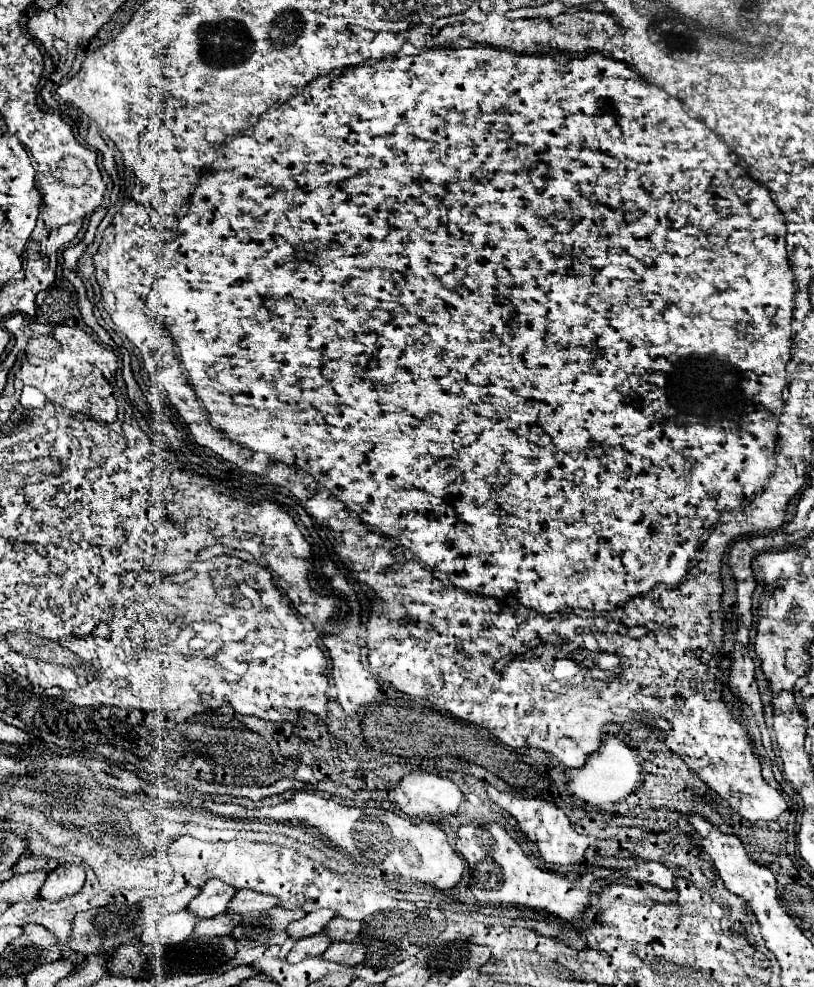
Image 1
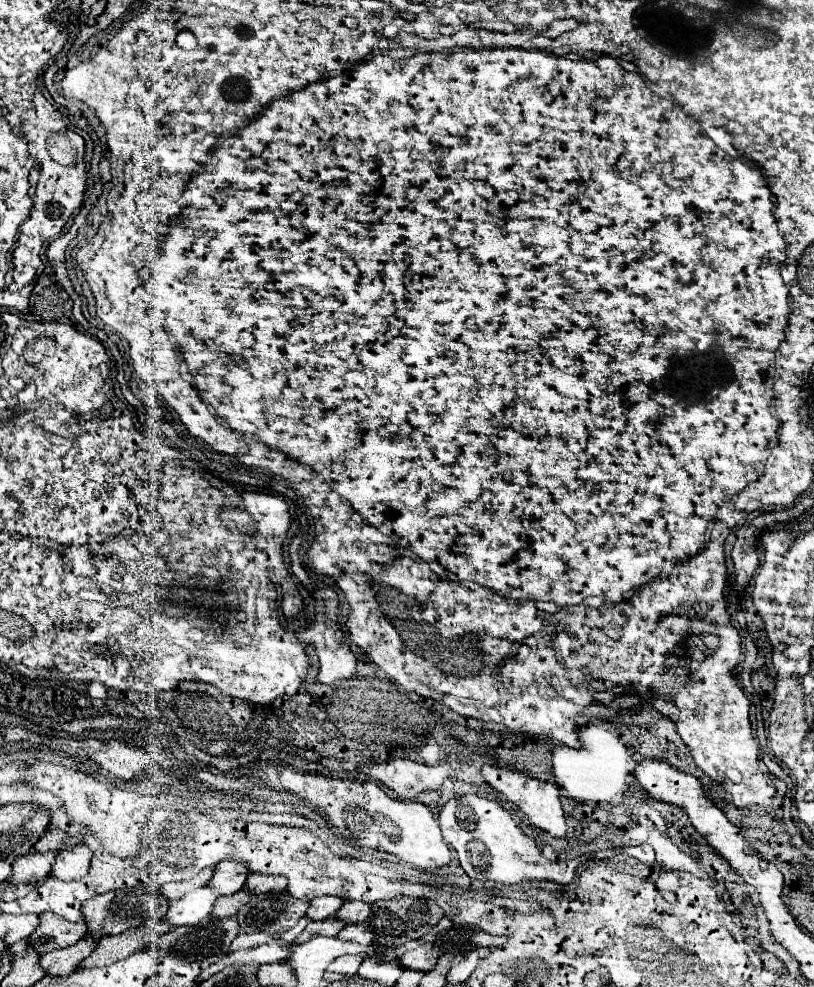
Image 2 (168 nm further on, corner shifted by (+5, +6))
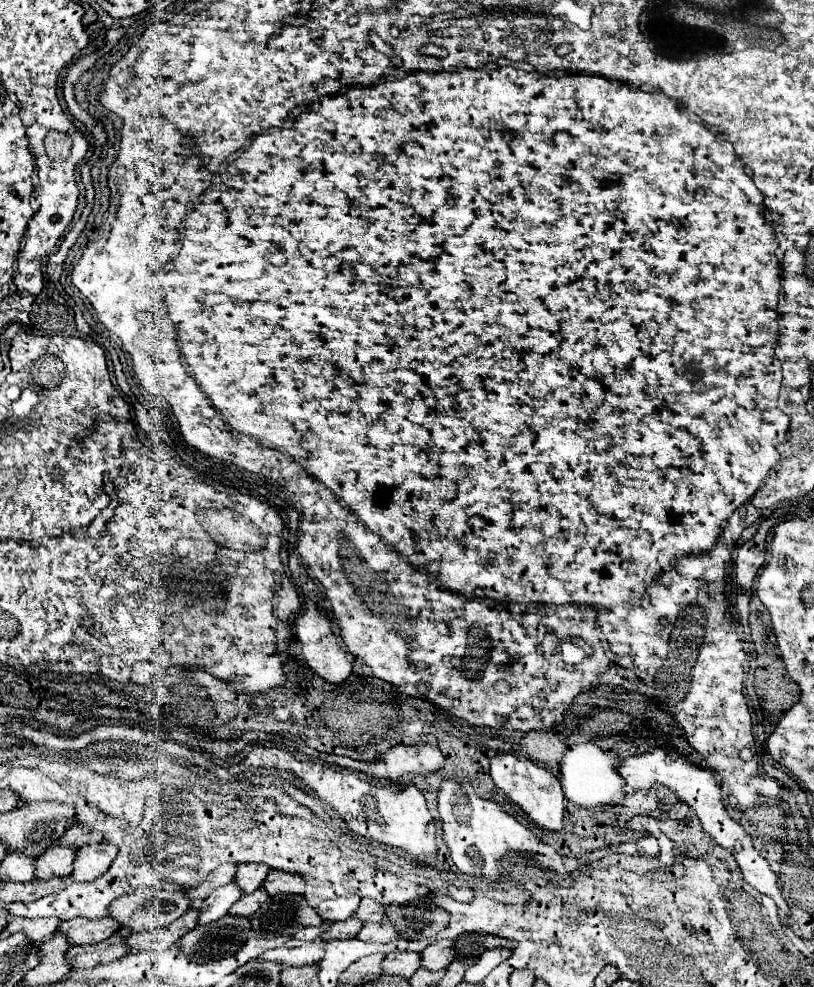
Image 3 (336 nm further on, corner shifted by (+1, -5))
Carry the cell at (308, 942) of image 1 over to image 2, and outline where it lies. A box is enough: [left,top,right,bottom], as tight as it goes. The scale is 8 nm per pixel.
[297,917,347,943]

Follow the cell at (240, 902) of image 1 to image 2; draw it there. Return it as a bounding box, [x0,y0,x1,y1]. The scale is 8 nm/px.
[247,873,287,895]

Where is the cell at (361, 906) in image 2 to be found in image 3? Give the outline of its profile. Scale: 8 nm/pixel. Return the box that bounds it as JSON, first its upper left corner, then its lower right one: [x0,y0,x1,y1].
[357,898,385,922]

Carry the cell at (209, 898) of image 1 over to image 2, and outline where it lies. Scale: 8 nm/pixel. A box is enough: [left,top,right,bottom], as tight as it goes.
[209,861,249,895]

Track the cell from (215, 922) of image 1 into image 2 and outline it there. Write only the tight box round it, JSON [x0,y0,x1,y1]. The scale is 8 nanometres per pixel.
[213,889,251,917]

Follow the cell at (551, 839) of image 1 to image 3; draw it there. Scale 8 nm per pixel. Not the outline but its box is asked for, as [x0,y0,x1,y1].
[491,752,565,832]

